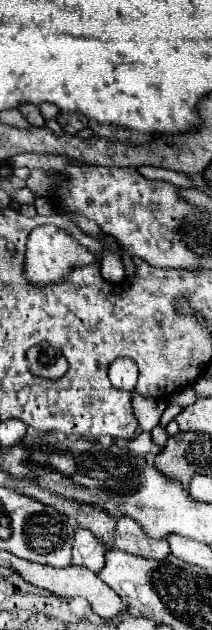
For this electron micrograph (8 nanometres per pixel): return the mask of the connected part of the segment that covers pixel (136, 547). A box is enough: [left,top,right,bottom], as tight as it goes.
[112,516,171,560]

